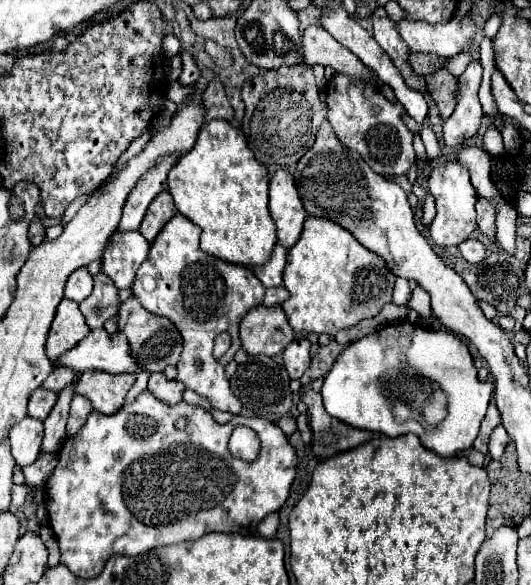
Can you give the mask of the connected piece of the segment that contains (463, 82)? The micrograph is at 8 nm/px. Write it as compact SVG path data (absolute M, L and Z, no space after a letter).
M472 61L468 69L458 79L458 103L454 113L444 121L442 141L448 147L458 147L466 139L474 137L480 129L480 121L484 117L482 105L478 101L478 87L482 79L480 61Z

